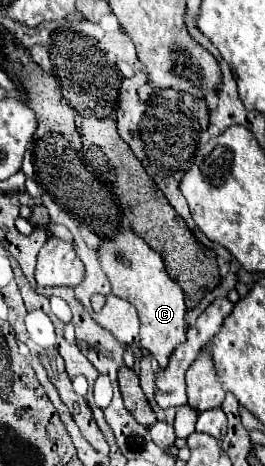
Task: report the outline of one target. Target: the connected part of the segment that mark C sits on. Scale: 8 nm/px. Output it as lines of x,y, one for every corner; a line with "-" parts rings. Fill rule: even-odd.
133,230
119,232
115,238
101,238
98,259
103,272
107,274
113,294
135,306
141,320
141,346
149,350
159,366
167,366
169,354
177,344
185,342
185,302
181,286
165,272
161,256
149,248
149,244

